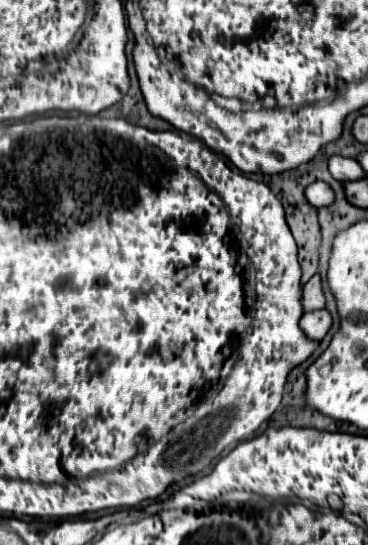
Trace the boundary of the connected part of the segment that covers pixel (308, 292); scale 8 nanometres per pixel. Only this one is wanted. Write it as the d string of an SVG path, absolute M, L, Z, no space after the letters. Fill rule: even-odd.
M313 275L309 283L303 287L303 311L315 311L325 307L325 295L321 289L321 277Z

